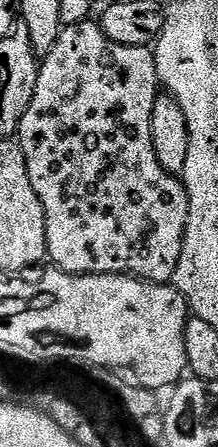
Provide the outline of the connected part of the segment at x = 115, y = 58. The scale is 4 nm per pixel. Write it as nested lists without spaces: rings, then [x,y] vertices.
[[[95,20],[64,26],[57,36],[57,44],[53,44],[48,54],[42,55],[37,88],[33,88],[33,100],[29,100],[29,108],[25,108],[25,116],[19,125],[17,141],[25,152],[25,164],[29,168],[29,180],[33,184],[33,192],[37,192],[41,200],[41,208],[45,212],[47,258],[54,269],[63,270],[66,274],[130,274],[136,278],[143,278],[146,282],[170,283],[174,279],[177,264],[181,260],[189,204],[187,190],[182,181],[165,168],[161,168],[153,152],[153,136],[151,135],[153,104],[159,99],[160,93],[161,87],[152,47],[117,44],[109,40],[109,36],[105,36],[102,25]]]

